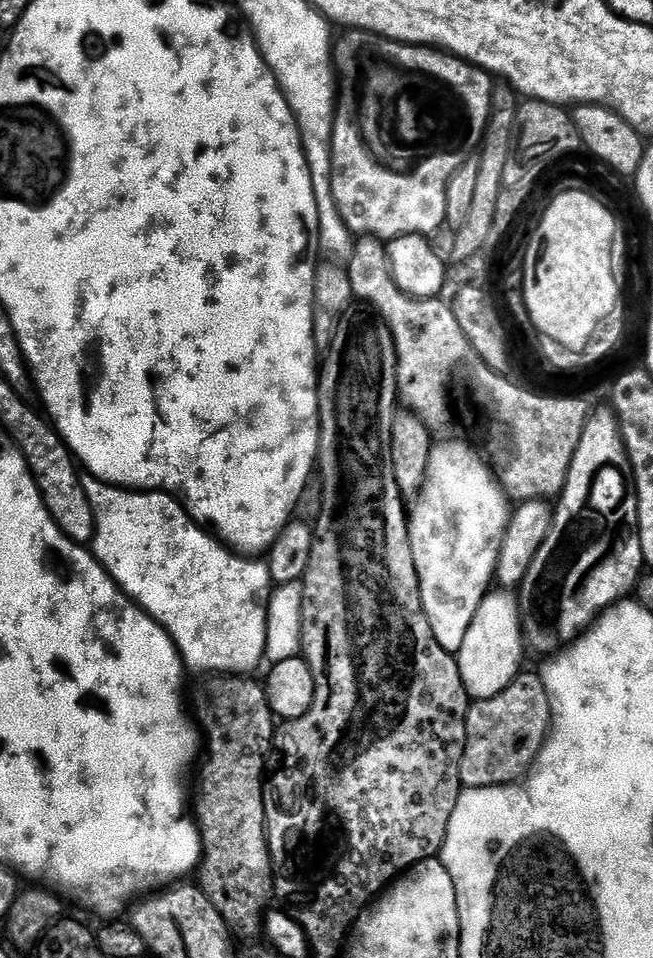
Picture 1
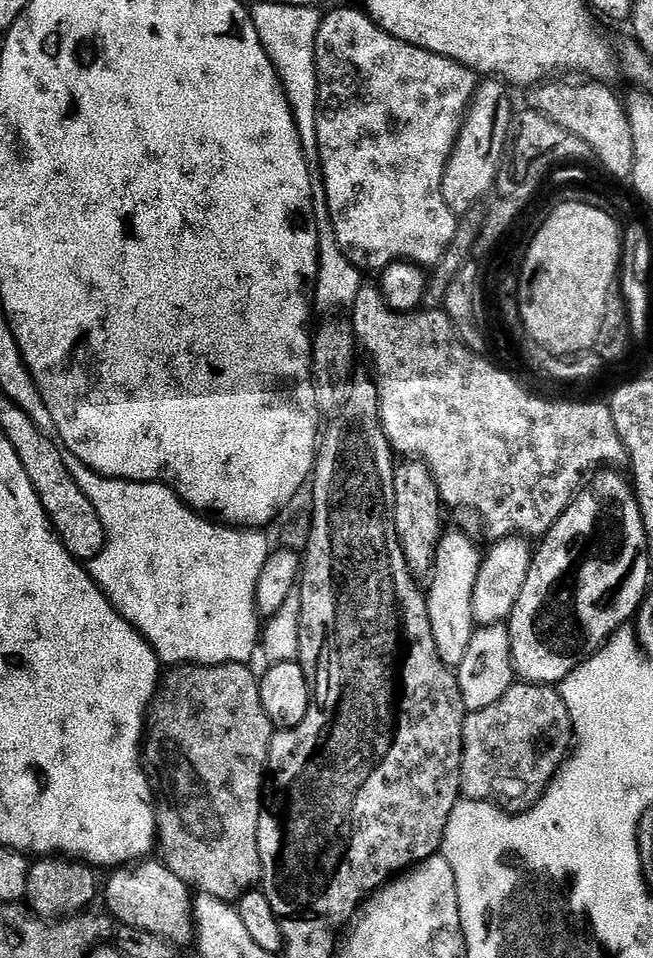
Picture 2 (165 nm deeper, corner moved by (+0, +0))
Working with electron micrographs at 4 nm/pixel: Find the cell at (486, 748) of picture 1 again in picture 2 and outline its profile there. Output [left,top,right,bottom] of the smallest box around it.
[460,683,574,808]

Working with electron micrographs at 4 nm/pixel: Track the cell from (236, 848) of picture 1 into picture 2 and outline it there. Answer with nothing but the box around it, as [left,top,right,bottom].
[140,664,274,902]

